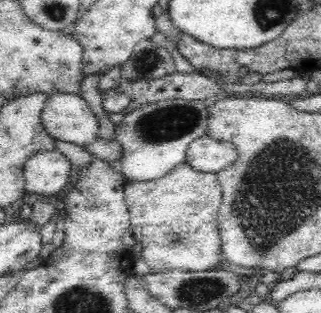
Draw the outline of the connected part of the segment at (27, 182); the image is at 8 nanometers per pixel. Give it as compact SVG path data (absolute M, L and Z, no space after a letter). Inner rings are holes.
M38 151L24 163L24 189L28 193L51 196L70 180L72 165L66 156L52 151Z

